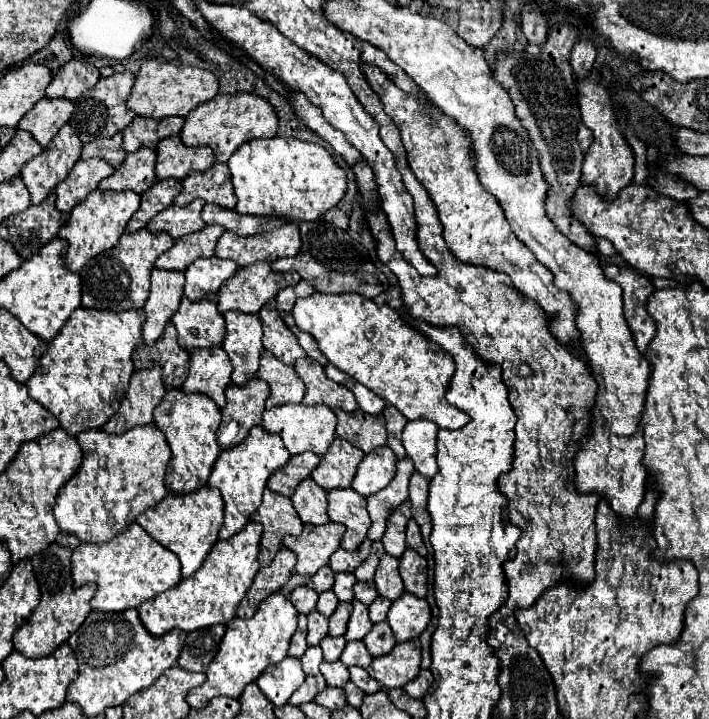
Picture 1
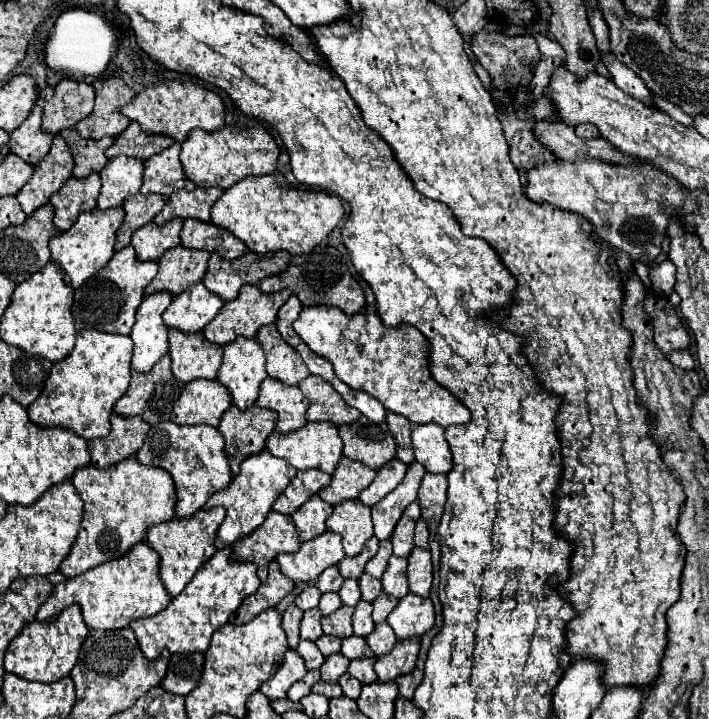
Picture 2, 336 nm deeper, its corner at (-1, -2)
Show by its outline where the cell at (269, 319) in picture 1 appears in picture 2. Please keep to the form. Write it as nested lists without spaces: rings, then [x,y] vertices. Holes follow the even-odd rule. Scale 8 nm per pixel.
[[[276,325],[260,327],[256,339],[264,349],[268,375],[272,379],[282,381],[284,385],[300,385],[300,381],[310,375],[300,355],[296,355],[296,351],[292,351],[292,347],[280,339]]]

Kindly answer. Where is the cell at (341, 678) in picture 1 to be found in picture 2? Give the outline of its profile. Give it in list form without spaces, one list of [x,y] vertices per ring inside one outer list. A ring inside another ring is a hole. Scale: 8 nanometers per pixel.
[[[336,653],[336,655],[326,657],[324,663],[320,665],[322,681],[326,681],[326,683],[336,683],[338,677],[346,673],[346,667],[348,667],[348,659],[346,659],[342,653]]]

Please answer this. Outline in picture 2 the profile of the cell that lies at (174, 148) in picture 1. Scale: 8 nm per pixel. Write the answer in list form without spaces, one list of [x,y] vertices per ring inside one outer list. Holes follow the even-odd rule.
[[[174,143],[170,149],[154,155],[144,163],[144,181],[140,193],[162,195],[168,197],[172,191],[184,189],[188,179],[180,165],[180,143]]]

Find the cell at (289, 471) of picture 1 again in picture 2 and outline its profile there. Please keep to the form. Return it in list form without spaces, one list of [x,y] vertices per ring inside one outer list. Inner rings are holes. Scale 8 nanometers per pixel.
[[[298,471],[294,481],[280,495],[280,501],[274,503],[274,509],[284,515],[292,515],[300,505],[304,505],[312,495],[332,481],[330,475],[322,471]]]

